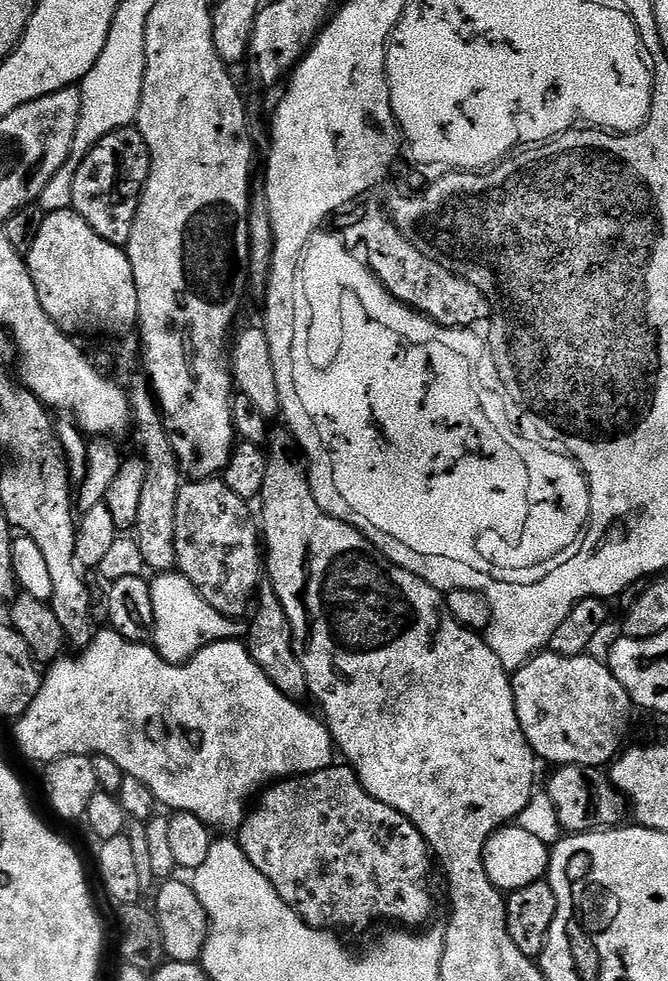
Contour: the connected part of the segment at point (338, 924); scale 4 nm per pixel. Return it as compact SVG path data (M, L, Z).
M333 766L331 768L327 768L326 770L322 770L321 772L315 772L314 774L310 774L309 776L297 776L291 780L281 780L269 787L267 791L263 793L259 797L258 803L245 815L244 823L240 825L238 829L238 843L240 845L241 850L246 854L246 858L250 858L250 862L256 867L256 869L264 875L270 881L270 883L275 886L278 890L278 894L281 898L291 906L302 919L310 925L311 928L318 928L321 930L340 930L336 928L368 928L371 924L376 924L379 920L389 920L390 923L396 924L392 926L403 926L408 930L416 930L421 926L419 924L424 924L428 919L431 918L432 915L436 912L436 892L432 889L432 864L434 868L434 856L428 847L428 843L425 842L423 834L415 828L410 822L410 818L406 818L401 814L398 810L394 810L390 806L386 806L386 802L378 802L378 798L374 798L367 790L360 785L360 780L357 778L355 772L352 771L351 767L343 766L344 768L340 768L341 766Z

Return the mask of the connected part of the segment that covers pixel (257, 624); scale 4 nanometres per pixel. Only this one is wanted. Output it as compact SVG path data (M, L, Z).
M270 586L259 589L258 603L255 605L251 620L252 625L248 628L246 647L254 658L254 662L258 662L258 666L264 671L266 678L270 678L270 682L274 682L274 686L278 686L278 690L282 690L282 694L286 694L286 698L297 702L309 699L306 670L302 670L302 662L296 657L296 651L292 645L292 627L286 618L286 610L282 606L278 594Z

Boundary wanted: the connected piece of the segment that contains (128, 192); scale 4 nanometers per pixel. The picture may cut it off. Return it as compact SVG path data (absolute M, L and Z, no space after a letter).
M135 127L111 132L92 147L90 154L78 166L74 174L71 209L106 242L127 245L149 174L150 154L142 134Z

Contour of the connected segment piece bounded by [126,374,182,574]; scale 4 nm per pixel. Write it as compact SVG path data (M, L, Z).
M139 374L132 380L132 385L127 385L128 405L132 407L132 418L134 421L134 432L136 428L136 440L144 447L142 459L146 466L146 482L142 484L142 503L138 506L138 522L134 529L135 539L142 550L142 558L153 573L171 573L177 567L175 552L175 507L178 503L178 494L182 485L182 473L180 463L174 454L174 446L170 442L168 427L164 425L164 415L160 413L160 404L156 401L156 393L153 392L148 377Z

